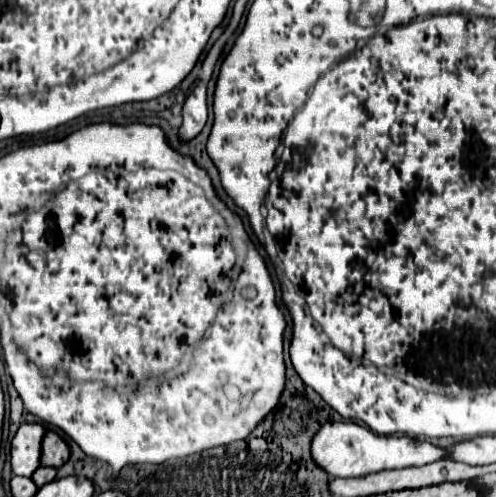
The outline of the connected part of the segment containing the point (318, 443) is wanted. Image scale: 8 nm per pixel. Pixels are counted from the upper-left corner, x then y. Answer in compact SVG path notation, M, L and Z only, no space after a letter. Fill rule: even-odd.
M328 421L312 439L312 457L330 477L364 477L386 469L402 469L412 465L428 465L446 455L444 449L412 437L382 437L354 421Z

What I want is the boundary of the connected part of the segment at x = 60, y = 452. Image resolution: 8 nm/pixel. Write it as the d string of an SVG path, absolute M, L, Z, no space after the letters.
M48 431L44 435L44 441L42 441L42 461L40 461L40 465L58 469L68 461L68 457L70 457L70 449L64 443L64 439L58 433Z

